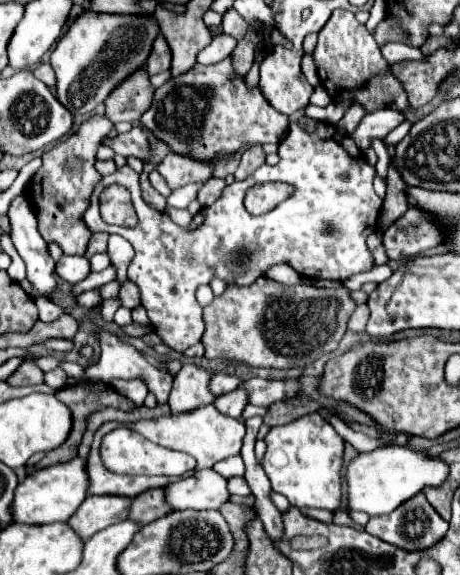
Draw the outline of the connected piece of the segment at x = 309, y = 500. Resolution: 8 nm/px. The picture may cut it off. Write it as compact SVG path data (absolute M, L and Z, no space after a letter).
M319 413L303 415L297 421L281 427L271 427L265 435L267 451L261 461L271 489L289 499L297 509L313 507L337 511L341 507L341 469L345 441Z

